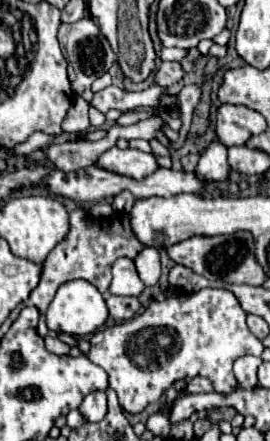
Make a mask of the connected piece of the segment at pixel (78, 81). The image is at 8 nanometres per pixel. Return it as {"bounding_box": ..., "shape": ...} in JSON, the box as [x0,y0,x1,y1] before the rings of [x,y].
{"bounding_box":[58,17,116,95],"shape":[[[84,17],[76,23],[62,23],[60,29],[58,29],[58,41],[60,41],[60,47],[62,47],[64,57],[68,61],[68,67],[72,69],[72,71],[68,71],[72,91],[78,93],[78,95],[84,89],[88,89],[94,79],[104,75],[112,67],[112,63],[116,61],[116,55],[112,53],[106,37],[100,33],[98,25],[90,17]]]}

